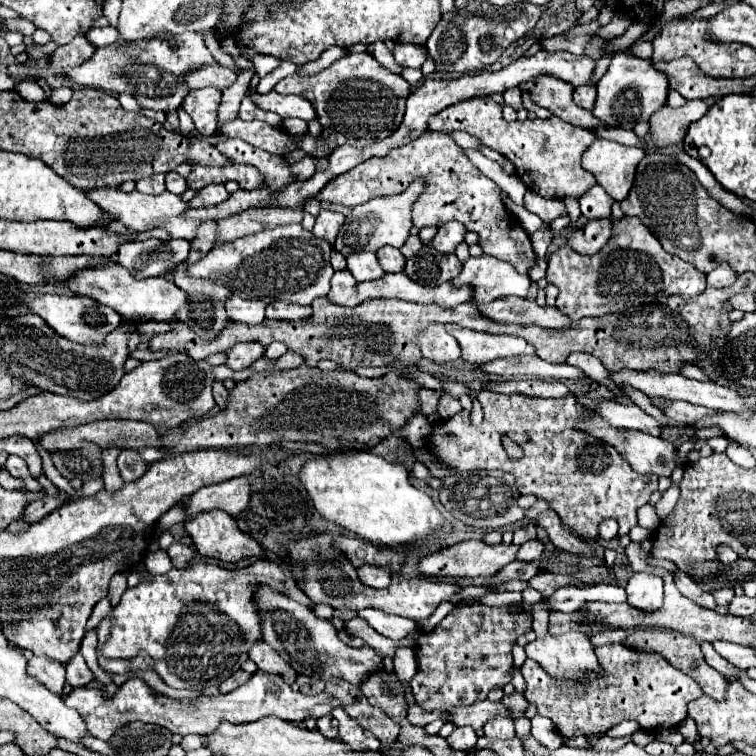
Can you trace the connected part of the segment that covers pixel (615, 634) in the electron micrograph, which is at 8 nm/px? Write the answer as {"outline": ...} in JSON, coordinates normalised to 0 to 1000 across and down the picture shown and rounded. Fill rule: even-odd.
{"outline":[[[811,831],[782,840],[779,845],[786,854],[795,854],[800,852],[823,852],[828,843],[828,833],[823,831]]]}

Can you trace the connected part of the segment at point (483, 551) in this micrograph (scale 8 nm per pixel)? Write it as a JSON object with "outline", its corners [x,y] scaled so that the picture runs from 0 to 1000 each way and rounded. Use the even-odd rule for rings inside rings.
{"outline":[[[614,716],[601,721],[601,724],[593,724],[593,726],[585,726],[574,734],[566,734],[556,742],[556,755],[569,761],[569,763],[593,763],[593,766],[632,766],[632,763],[646,763],[646,761],[653,761],[659,758],[661,753],[667,753],[672,745],[683,742],[683,731],[685,731],[685,724],[683,721],[643,721],[640,716]]]}

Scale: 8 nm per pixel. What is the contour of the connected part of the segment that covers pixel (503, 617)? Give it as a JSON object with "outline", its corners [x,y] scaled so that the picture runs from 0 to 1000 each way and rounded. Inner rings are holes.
{"outline":[[[638,798],[601,803],[571,835],[558,837],[548,853],[553,890],[542,901],[542,909],[550,930],[563,940],[598,940],[606,933],[640,927],[651,911],[664,911],[677,901],[677,853],[698,835],[704,835],[704,816],[696,808],[677,811],[672,803],[646,803]]]}

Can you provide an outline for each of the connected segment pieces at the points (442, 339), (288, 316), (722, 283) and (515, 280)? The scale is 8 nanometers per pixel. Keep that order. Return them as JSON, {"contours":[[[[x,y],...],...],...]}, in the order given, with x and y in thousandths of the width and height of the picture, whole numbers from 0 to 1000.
{"contours":[[[[569,430],[558,438],[556,462],[563,475],[577,480],[598,480],[608,475],[608,456],[595,440],[590,440],[587,430]]],[[[362,398],[352,406],[352,419],[354,422],[373,422],[373,425],[397,425],[413,419],[413,406],[405,403],[389,403],[389,401],[376,401],[376,398]]],[[[952,348],[944,358],[939,358],[937,364],[937,377],[942,377],[942,380],[963,380],[963,377],[968,377],[971,372],[974,372],[974,358],[966,353],[966,351],[960,351],[960,348]]],[[[638,337],[619,343],[598,377],[619,377],[624,382],[624,401],[643,403],[664,390],[696,393],[701,369],[696,364],[685,364],[685,358],[680,358],[669,345]]]]}

